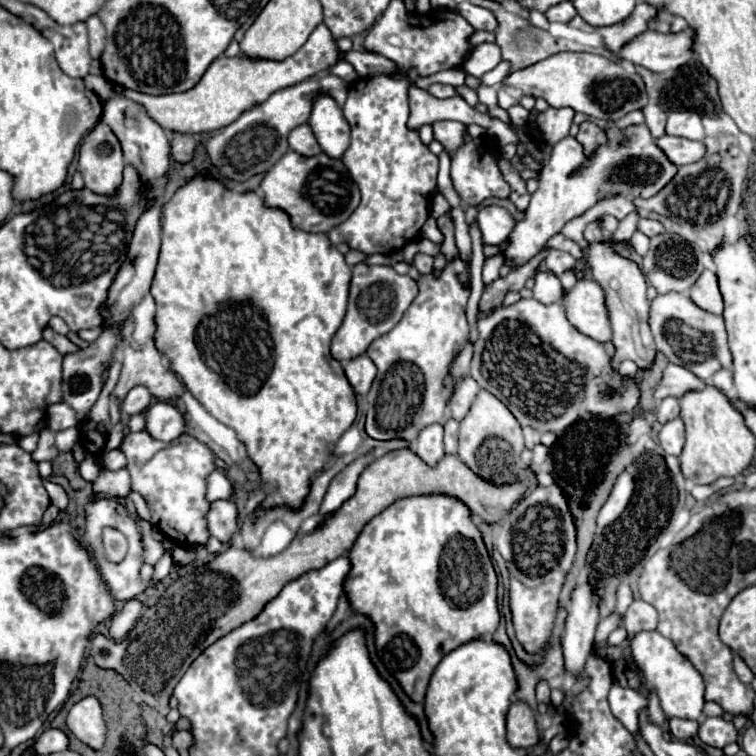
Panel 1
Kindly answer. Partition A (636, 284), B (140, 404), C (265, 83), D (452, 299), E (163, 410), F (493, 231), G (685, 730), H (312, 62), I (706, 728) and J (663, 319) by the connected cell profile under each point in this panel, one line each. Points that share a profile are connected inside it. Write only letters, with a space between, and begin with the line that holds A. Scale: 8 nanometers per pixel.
A
B
C H
D
E
F
G
I
J

